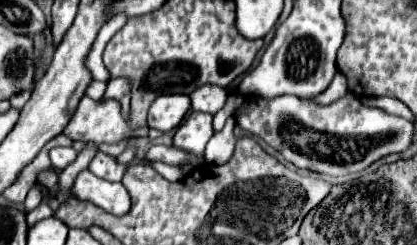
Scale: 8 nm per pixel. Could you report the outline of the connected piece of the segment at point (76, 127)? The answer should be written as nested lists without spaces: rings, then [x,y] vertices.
[[[81,99],[77,113],[67,125],[65,135],[71,135],[75,141],[93,141],[93,143],[117,143],[123,137],[147,137],[149,127],[131,130],[121,113],[121,103],[117,99],[93,101]]]

